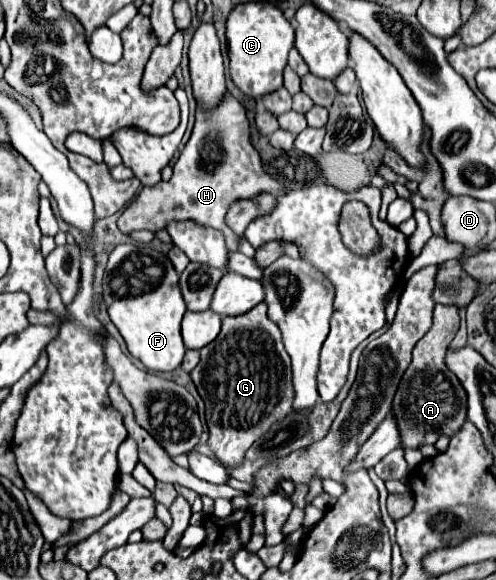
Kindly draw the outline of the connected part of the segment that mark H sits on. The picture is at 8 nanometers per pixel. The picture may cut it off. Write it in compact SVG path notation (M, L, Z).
M226 92L216 108L196 108L196 124L192 136L186 142L178 162L174 164L172 178L168 182L158 182L154 186L142 188L138 198L118 218L118 228L122 234L130 234L134 230L158 232L172 220L194 220L196 224L220 230L226 238L228 250L238 252L240 238L224 222L232 202L240 198L252 200L264 192L282 194L284 190L286 188L278 180L264 172L260 154L250 144L250 124L244 106L232 98L230 92Z

